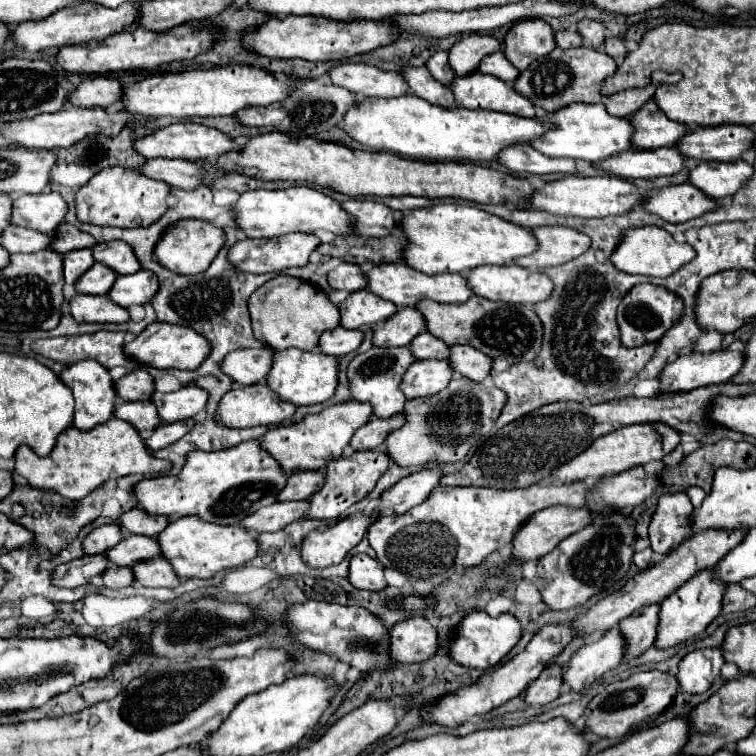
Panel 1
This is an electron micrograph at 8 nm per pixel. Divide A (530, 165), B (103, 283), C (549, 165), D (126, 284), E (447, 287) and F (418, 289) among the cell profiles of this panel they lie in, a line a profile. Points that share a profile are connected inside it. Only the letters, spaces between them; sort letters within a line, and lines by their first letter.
A C
B
D
E F

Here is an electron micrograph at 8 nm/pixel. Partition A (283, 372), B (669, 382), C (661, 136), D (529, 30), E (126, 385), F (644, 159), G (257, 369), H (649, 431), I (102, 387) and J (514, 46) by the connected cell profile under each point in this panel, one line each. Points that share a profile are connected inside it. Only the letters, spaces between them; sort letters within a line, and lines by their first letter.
A
B
C
D J
E
F
G
H
I

